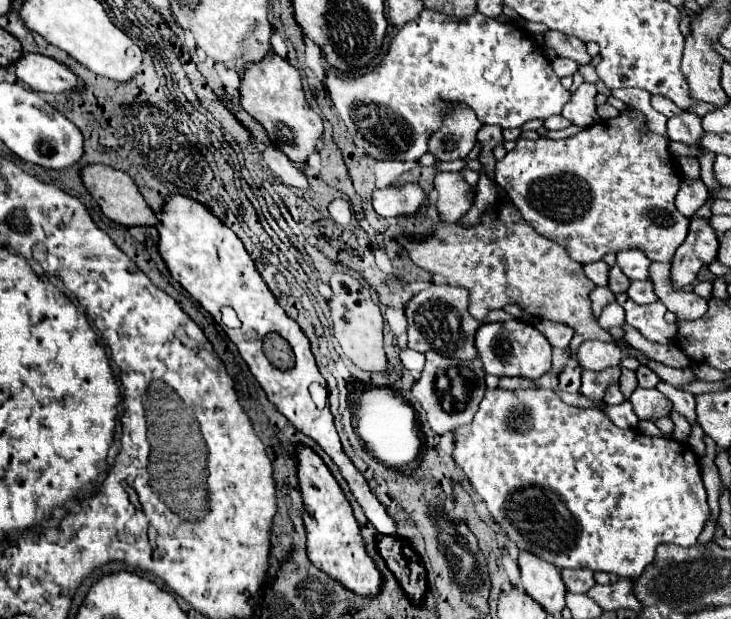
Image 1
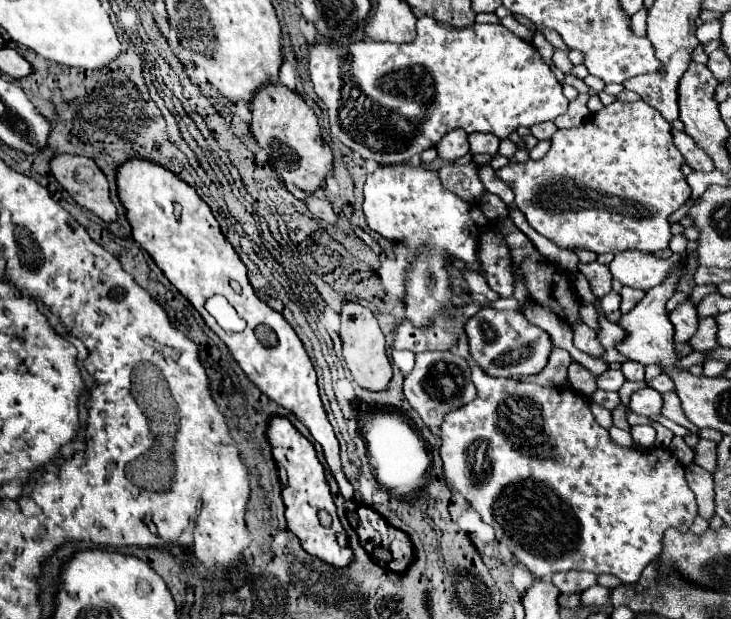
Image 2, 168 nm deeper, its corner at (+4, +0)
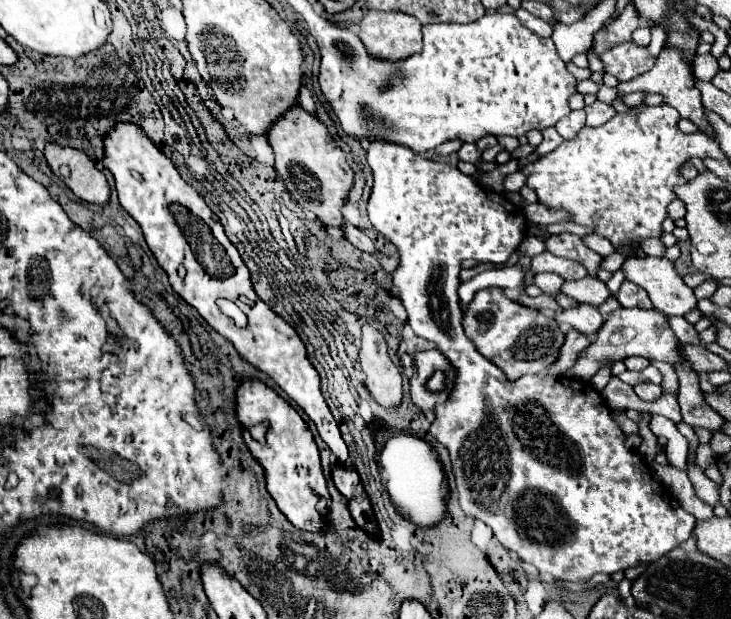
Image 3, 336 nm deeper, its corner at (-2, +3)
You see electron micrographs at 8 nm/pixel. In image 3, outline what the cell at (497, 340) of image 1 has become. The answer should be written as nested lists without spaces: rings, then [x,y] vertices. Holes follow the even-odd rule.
[[[503,288],[479,290],[469,302],[461,324],[477,350],[495,366],[499,366],[509,380],[517,380],[525,374],[545,372],[559,358],[559,350],[565,342],[565,336],[555,320],[511,300],[505,296]]]

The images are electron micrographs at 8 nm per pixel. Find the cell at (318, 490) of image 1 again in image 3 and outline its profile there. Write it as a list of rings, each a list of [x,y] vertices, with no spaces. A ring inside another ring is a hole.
[[[243,378],[235,392],[235,414],[243,424],[263,424],[267,422],[265,444],[257,442],[247,430],[243,432],[245,446],[251,456],[261,464],[265,472],[267,492],[277,502],[279,510],[287,516],[293,526],[299,530],[325,530],[325,522],[319,512],[319,502],[329,504],[331,496],[327,492],[327,482],[321,470],[321,458],[313,434],[305,420],[295,412],[295,408],[281,398],[275,390],[265,386],[257,378]]]

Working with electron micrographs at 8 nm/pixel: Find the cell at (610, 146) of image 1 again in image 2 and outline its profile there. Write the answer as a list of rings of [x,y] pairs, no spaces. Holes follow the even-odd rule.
[[[639,99],[635,103],[615,101],[591,115],[585,125],[559,129],[551,137],[551,149],[543,159],[509,163],[497,171],[497,177],[515,191],[515,207],[527,217],[529,225],[563,249],[587,249],[593,253],[639,249],[643,253],[655,253],[667,249],[673,237],[669,215],[691,197],[681,165],[683,155],[673,145],[671,125],[661,113]]]

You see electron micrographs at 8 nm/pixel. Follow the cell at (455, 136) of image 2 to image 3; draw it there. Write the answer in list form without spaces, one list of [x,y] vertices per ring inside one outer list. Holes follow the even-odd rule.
[[[463,144],[457,154],[459,154],[459,158],[461,158],[463,162],[473,162],[473,164],[477,164],[477,162],[481,160],[481,150],[479,150],[475,144]]]

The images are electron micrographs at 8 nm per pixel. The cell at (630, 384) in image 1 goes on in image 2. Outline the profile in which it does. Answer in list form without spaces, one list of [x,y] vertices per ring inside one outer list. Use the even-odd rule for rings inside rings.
[[[619,403],[613,411],[613,423],[621,429],[627,429],[629,431],[629,423],[627,423],[627,407],[623,403]]]

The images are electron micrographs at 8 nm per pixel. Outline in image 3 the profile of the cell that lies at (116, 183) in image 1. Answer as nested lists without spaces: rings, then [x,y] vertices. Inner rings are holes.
[[[45,144],[43,154],[53,174],[63,180],[77,198],[93,204],[105,204],[109,200],[107,180],[87,154],[59,144]]]

